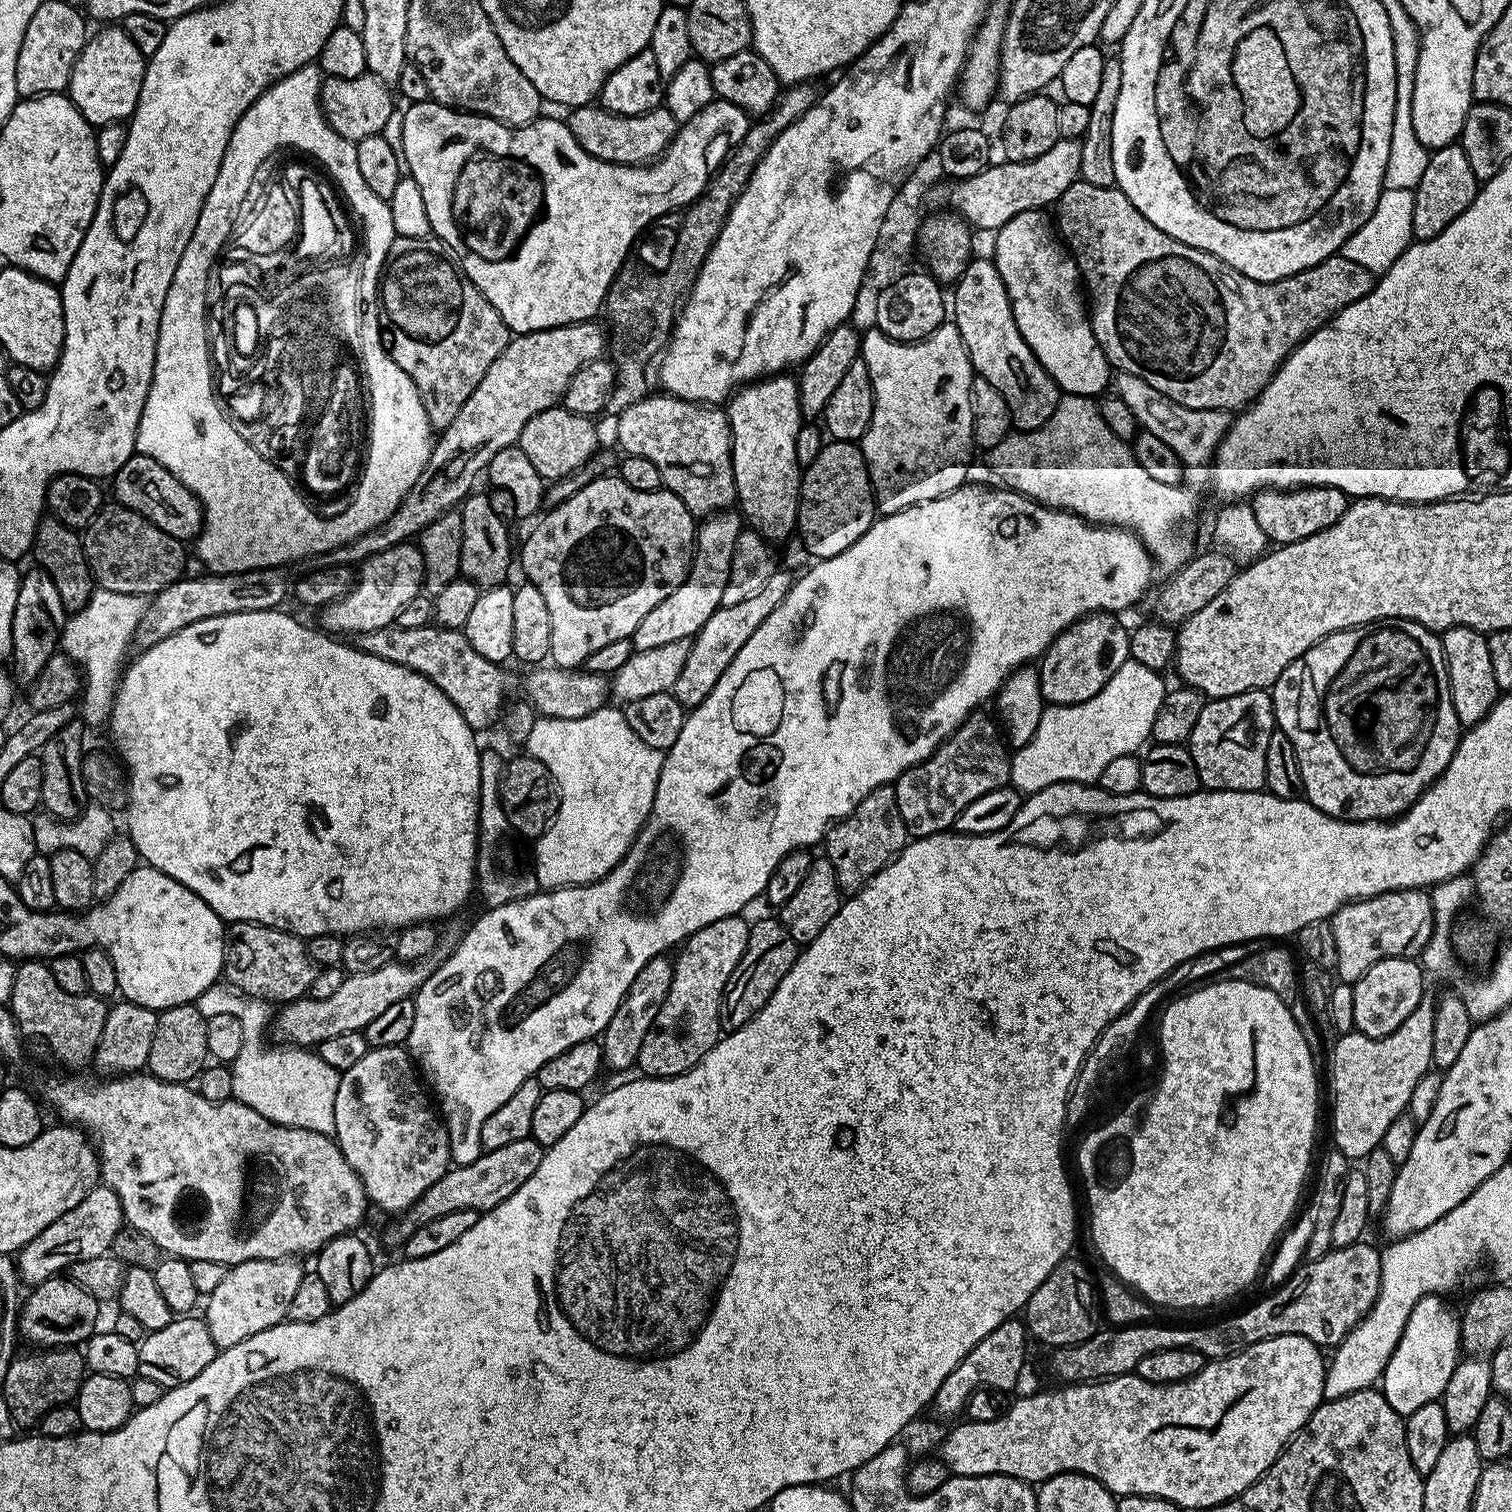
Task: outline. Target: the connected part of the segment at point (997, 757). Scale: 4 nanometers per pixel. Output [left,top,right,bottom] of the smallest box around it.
[894,710,1012,837]

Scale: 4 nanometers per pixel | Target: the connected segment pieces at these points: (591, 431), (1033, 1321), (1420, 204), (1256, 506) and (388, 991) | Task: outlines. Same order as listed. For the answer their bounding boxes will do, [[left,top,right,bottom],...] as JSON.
[[518,406,600,482],[1024,1258,1100,1348],[1413,143,1478,240],[1251,486,1350,546],[270,962,430,1046]]

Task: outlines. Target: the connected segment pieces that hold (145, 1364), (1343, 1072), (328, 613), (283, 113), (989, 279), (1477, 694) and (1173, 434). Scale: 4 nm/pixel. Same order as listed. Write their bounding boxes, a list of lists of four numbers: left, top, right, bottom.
[[138,1314,218,1389],[1330,998,1436,1162],[319,542,424,638],[197,63,397,264],[950,259,1062,432],[1442,628,1498,725],[1114,372,1232,465]]

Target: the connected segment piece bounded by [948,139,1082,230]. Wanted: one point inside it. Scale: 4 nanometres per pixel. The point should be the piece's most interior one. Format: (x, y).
(988, 200)

